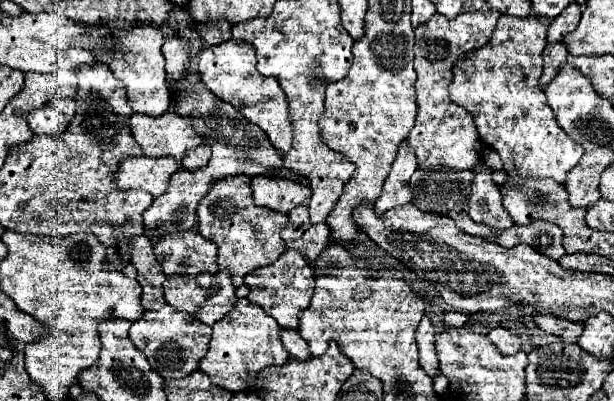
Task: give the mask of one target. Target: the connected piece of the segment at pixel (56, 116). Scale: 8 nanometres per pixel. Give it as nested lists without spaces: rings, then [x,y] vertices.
[[[58,100],[54,104],[46,104],[44,108],[28,114],[28,126],[36,134],[60,136],[66,132],[70,120],[74,118],[74,106],[74,100]]]

